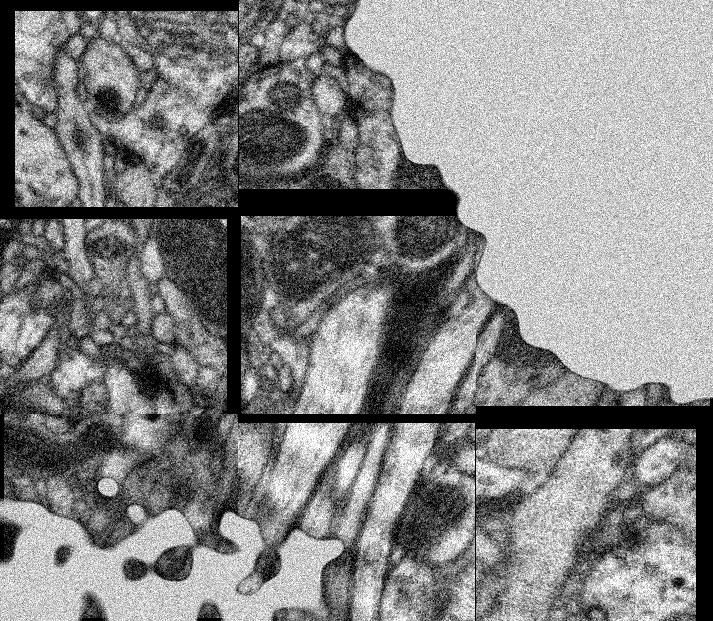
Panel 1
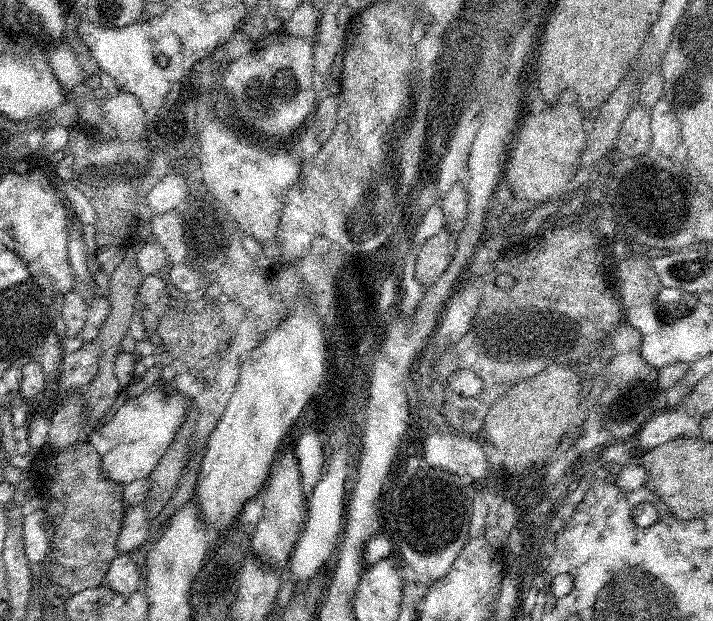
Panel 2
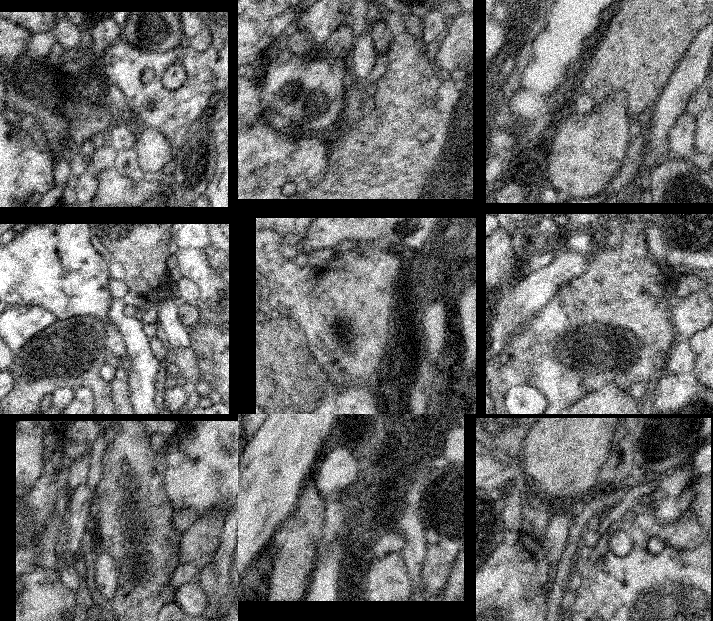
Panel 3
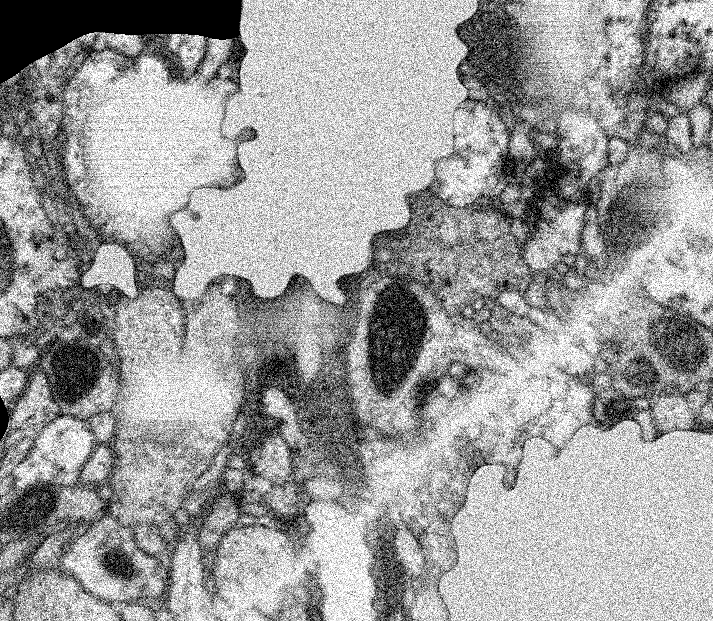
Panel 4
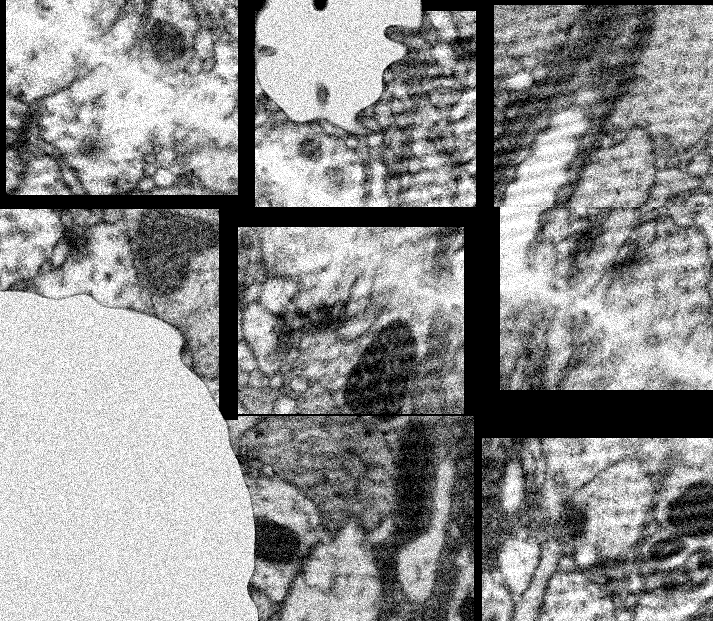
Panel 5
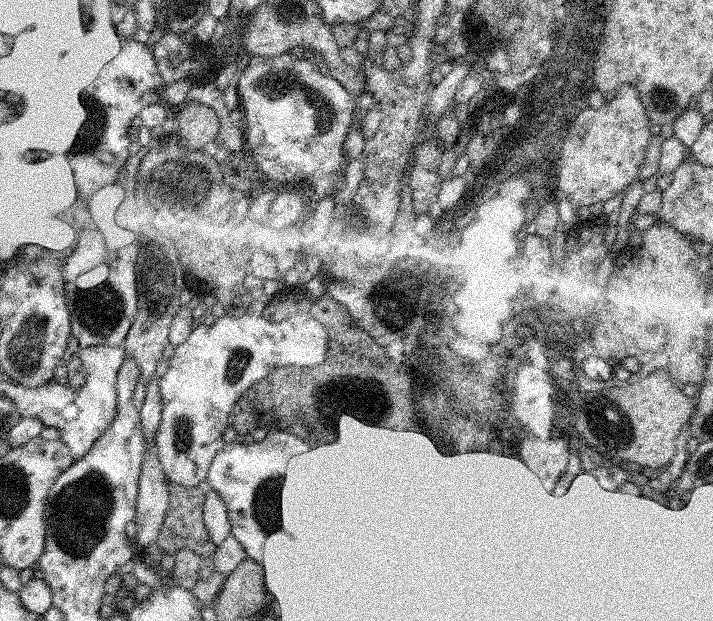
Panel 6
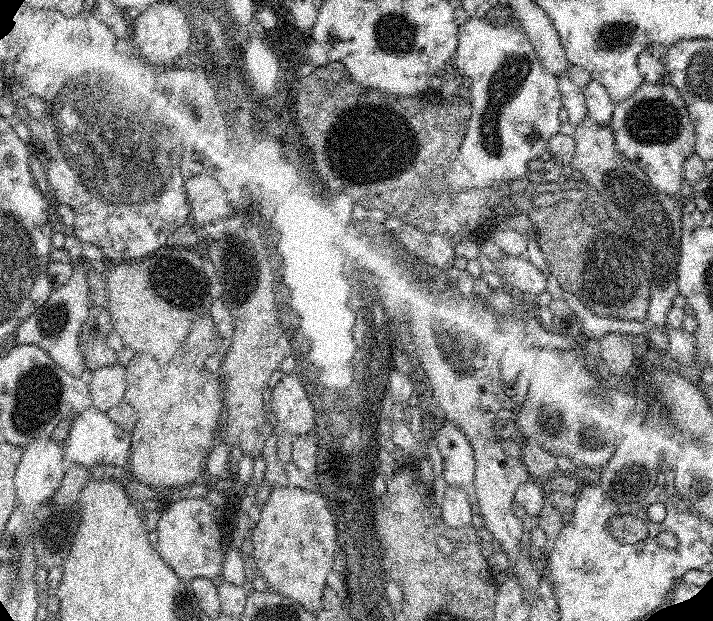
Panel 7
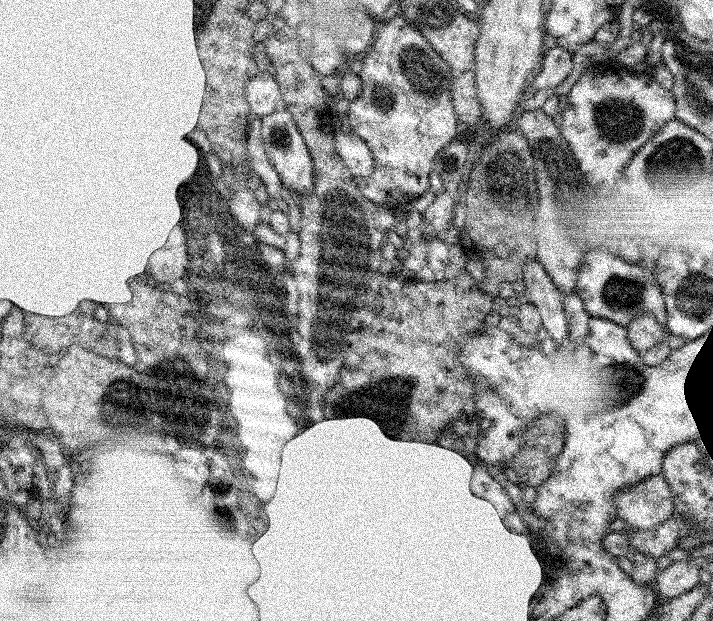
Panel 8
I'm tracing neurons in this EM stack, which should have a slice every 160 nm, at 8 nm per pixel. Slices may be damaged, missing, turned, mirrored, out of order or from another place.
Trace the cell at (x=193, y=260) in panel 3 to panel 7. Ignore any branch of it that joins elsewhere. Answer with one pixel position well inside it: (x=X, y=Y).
(x=518, y=272)

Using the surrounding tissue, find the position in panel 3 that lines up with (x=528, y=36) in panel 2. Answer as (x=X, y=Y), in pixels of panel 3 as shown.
(x=578, y=52)

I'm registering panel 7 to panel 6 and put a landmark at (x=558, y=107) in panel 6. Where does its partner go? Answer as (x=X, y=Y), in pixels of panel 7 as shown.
(x=359, y=551)

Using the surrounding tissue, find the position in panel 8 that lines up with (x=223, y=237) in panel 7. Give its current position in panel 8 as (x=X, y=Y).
(x=183, y=424)

